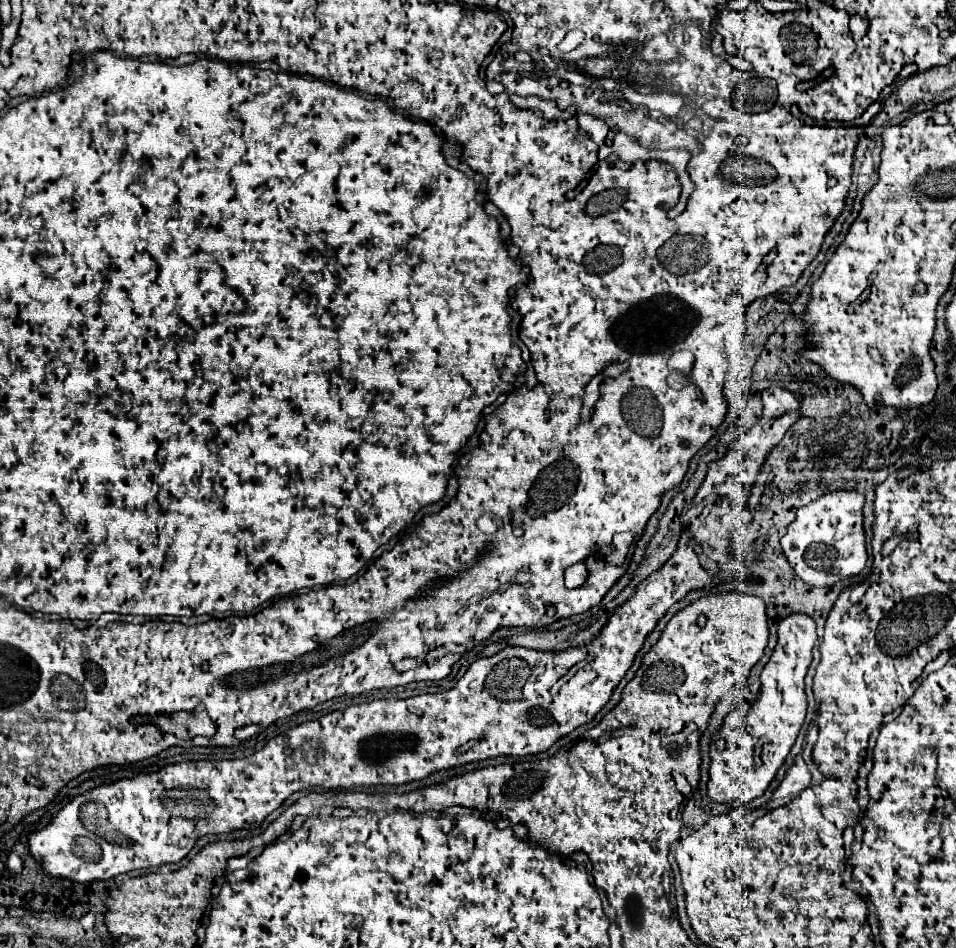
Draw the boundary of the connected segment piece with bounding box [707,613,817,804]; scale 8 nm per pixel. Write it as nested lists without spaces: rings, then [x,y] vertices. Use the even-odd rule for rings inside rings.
[[[792,613],[779,624],[779,642],[773,650],[771,660],[761,674],[761,694],[757,702],[749,708],[749,714],[743,714],[743,706],[727,714],[723,728],[713,736],[711,742],[711,768],[707,792],[713,802],[751,802],[759,798],[777,770],[785,762],[795,738],[801,730],[807,712],[807,696],[803,678],[813,660],[813,646],[817,642],[815,620],[803,613]],[[755,756],[761,758],[761,764],[755,762]]]

